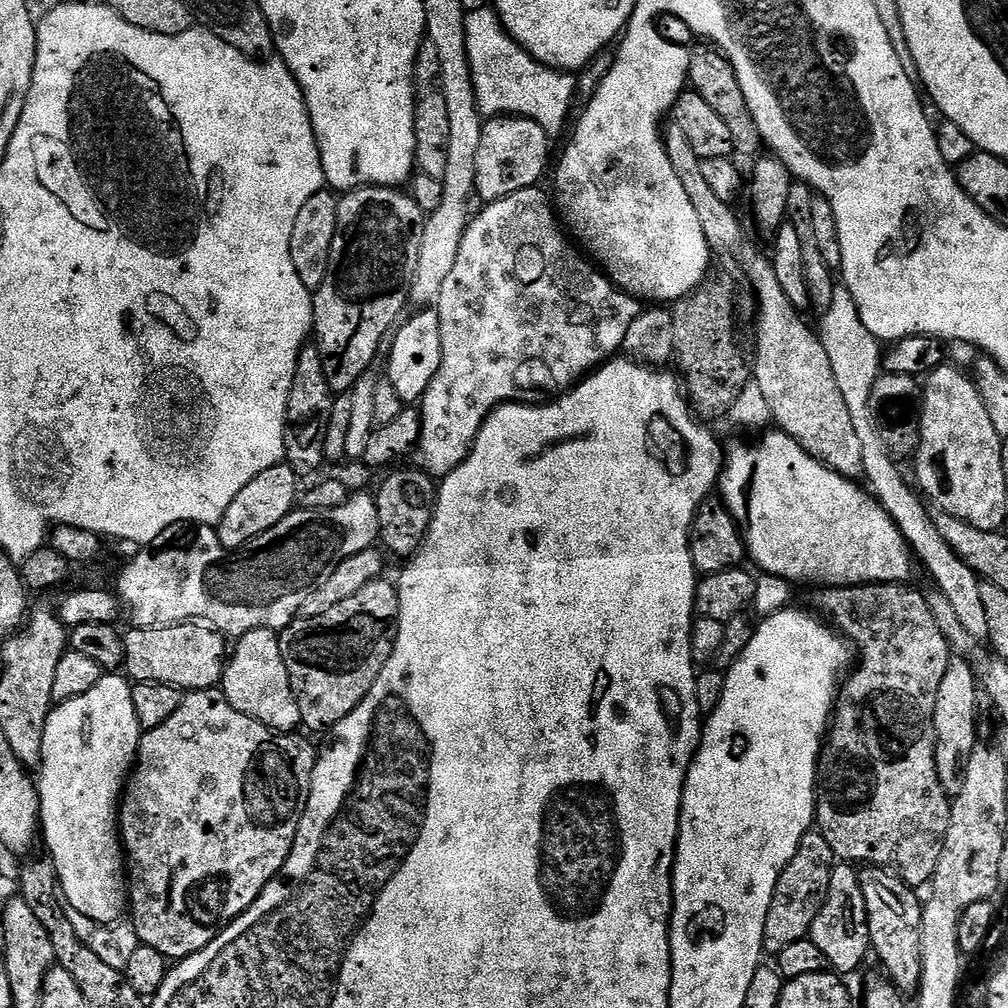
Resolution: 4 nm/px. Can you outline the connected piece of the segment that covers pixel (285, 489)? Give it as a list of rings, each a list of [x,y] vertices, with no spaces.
[[[286,462],[270,466],[270,470],[262,470],[262,474],[258,474],[258,478],[248,483],[238,494],[238,498],[230,502],[226,514],[222,514],[219,524],[215,525],[221,549],[231,550],[246,546],[254,538],[266,534],[266,530],[278,526],[278,522],[282,522],[282,518],[289,516],[297,507],[296,483],[296,472]]]

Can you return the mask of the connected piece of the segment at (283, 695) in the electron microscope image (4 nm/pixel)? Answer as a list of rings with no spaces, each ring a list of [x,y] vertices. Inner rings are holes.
[[[255,628],[239,637],[235,641],[236,649],[231,649],[226,660],[226,667],[222,677],[222,691],[224,697],[242,714],[262,722],[268,728],[285,734],[301,727],[300,711],[294,690],[290,686],[290,674],[286,670],[286,662],[282,662],[282,650],[280,649],[280,637],[273,629]]]

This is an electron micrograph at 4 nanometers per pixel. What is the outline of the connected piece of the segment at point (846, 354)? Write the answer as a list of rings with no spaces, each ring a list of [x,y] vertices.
[[[843,286],[836,288],[834,299],[824,313],[823,320],[822,330],[820,329],[823,348],[826,350],[827,357],[830,358],[830,366],[834,372],[834,378],[837,379],[838,390],[841,391],[842,398],[846,398],[850,418],[854,418],[854,430],[858,438],[864,441],[862,446],[864,476],[866,480],[869,480],[867,483],[870,485],[872,495],[890,513],[893,522],[903,532],[904,539],[907,540],[915,559],[919,563],[921,560],[925,570],[932,575],[932,580],[936,583],[933,585],[939,592],[946,594],[946,599],[950,601],[950,606],[954,606],[955,612],[958,613],[958,622],[962,622],[966,634],[977,641],[987,641],[990,626],[986,622],[986,606],[982,602],[980,577],[974,570],[970,570],[970,566],[966,566],[966,562],[962,562],[962,558],[958,558],[958,554],[954,554],[954,550],[950,550],[946,538],[938,534],[933,513],[931,511],[928,513],[929,505],[917,495],[910,480],[908,485],[907,478],[900,473],[901,465],[889,456],[872,419],[872,411],[868,409],[874,382],[882,374],[881,343],[866,330],[862,324],[861,315],[858,314],[853,295]]]

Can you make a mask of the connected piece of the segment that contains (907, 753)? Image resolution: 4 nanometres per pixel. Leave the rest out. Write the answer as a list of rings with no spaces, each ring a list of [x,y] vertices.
[[[904,582],[899,584],[856,584],[853,588],[824,586],[813,591],[816,593],[812,596],[813,606],[811,605],[811,607],[821,617],[831,621],[835,631],[839,632],[855,651],[856,648],[860,651],[860,665],[857,668],[855,665],[851,669],[850,675],[838,689],[834,715],[830,721],[826,739],[822,744],[818,761],[816,819],[814,824],[826,838],[826,842],[830,842],[830,850],[836,856],[837,861],[855,862],[860,866],[887,868],[895,872],[909,886],[917,886],[916,884],[923,884],[924,886],[931,881],[935,874],[951,818],[950,796],[944,793],[944,784],[940,781],[939,770],[936,769],[938,761],[936,759],[936,731],[934,730],[934,702],[938,698],[938,686],[942,686],[942,678],[946,678],[946,666],[950,659],[950,645],[947,638],[942,634],[942,630],[938,630],[938,622],[934,622],[934,614],[928,605],[927,595],[923,591],[921,593],[915,592],[914,589],[907,588],[908,586]]]

